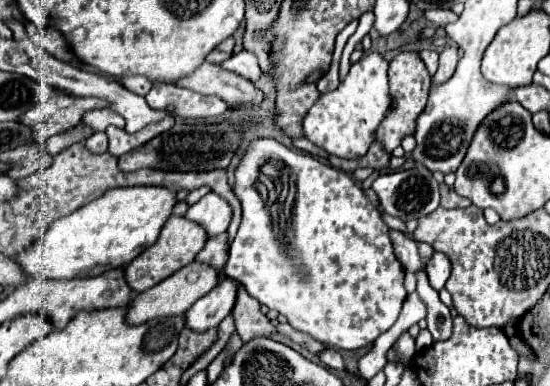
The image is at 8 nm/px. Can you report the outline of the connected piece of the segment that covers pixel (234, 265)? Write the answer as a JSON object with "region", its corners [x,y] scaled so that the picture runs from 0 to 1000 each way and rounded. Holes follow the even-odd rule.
{"region":[[[478,358],[467,363],[438,409],[427,461],[427,508],[438,518],[442,565],[427,622],[420,627],[420,658],[405,694],[409,715],[442,736],[453,767],[482,788],[489,803],[504,803],[507,813],[515,813],[536,855],[569,870],[598,902],[664,902],[678,891],[689,865],[704,860],[718,839],[729,808],[729,788],[740,767],[733,741],[736,705],[715,653],[707,585],[696,575],[678,523],[664,508],[660,487],[631,446],[580,420],[573,404],[529,389],[496,358]],[[482,415],[515,420],[540,472],[536,544],[529,544],[529,585],[511,622],[500,617],[496,596],[478,596],[478,513],[467,497],[464,477]]]}

